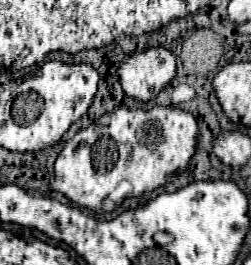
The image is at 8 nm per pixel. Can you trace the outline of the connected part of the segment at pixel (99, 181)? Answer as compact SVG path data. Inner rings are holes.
M120 105L102 115L96 125L78 129L78 133L58 153L54 163L54 181L50 185L54 191L64 193L80 207L88 207L96 213L112 211L116 205L110 205L106 195L120 181L130 181L134 185L134 193L142 195L172 181L174 175L184 171L190 157L196 153L196 137L196 119L178 107L154 105L150 109L128 109ZM104 129L109 129L112 138L112 165L108 163L106 167L98 169L94 165L92 149Z

